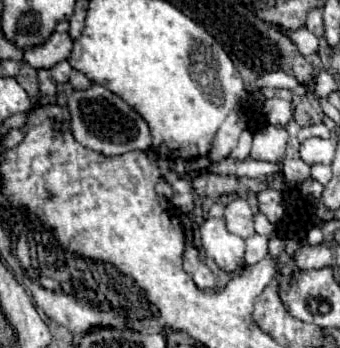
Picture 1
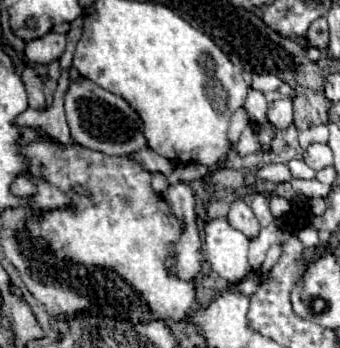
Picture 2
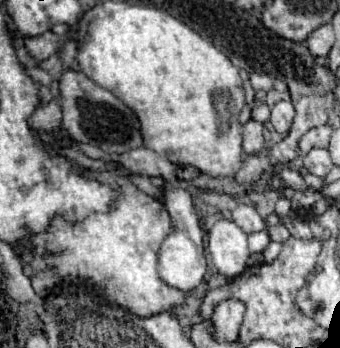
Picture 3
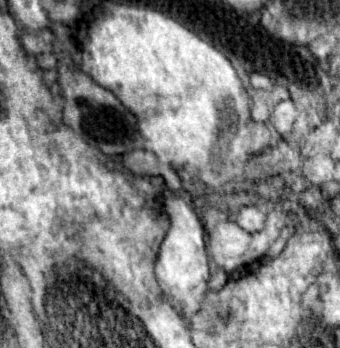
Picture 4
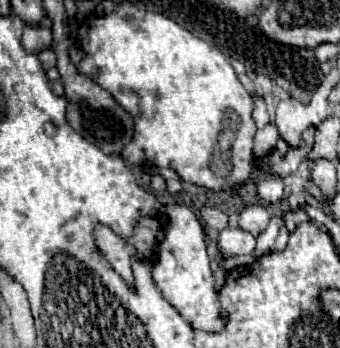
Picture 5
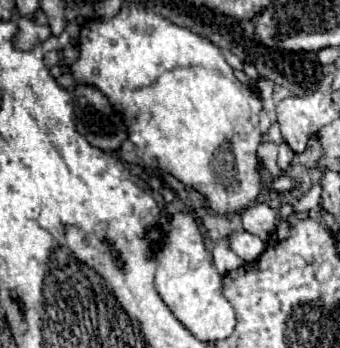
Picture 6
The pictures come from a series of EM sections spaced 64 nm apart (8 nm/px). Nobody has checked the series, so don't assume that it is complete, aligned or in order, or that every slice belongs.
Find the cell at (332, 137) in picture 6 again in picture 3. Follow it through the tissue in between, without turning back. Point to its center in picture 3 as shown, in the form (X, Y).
(320, 137)

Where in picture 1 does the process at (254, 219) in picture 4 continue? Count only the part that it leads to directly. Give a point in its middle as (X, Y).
(240, 220)

